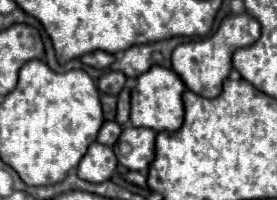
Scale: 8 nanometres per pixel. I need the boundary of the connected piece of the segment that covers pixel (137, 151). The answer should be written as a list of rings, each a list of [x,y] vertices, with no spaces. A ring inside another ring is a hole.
[[[126,126],[114,144],[116,158],[122,166],[136,172],[146,172],[154,162],[156,132],[150,128]]]

